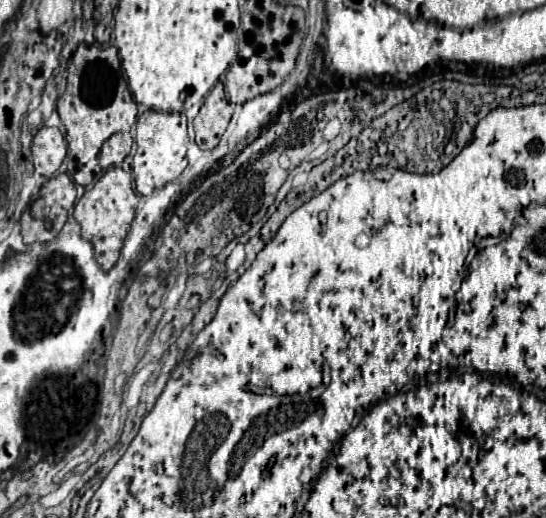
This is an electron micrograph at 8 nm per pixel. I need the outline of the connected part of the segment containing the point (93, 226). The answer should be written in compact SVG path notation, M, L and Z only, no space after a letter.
M121 167L109 169L77 203L73 217L81 225L81 237L87 239L93 249L97 263L101 265L103 271L109 271L115 261L119 259L125 235L129 231L129 225L135 217L135 207L139 203L139 195L131 187L131 175L125 173Z

